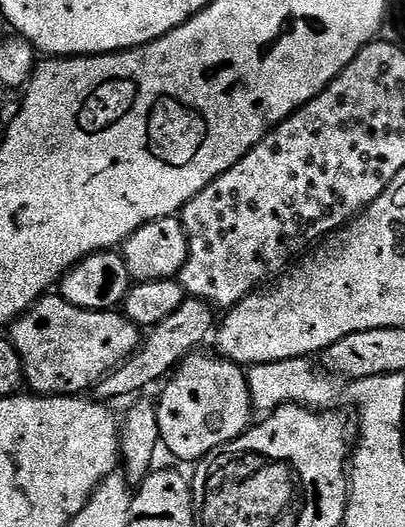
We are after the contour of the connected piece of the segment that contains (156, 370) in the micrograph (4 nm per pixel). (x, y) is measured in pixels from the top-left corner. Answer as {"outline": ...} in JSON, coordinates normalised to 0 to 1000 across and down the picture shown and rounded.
{"outline":[[[469,564],[454,565],[452,575],[447,579],[437,579],[437,586],[430,588],[427,594],[417,594],[417,602],[407,602],[407,609],[398,609],[388,617],[378,617],[373,622],[368,622],[360,634],[351,638],[348,649],[343,653],[343,660],[338,660],[338,664],[331,666],[321,681],[311,681],[311,685],[306,685],[301,693],[296,693],[296,696],[284,698],[284,702],[267,708],[267,712],[262,712],[249,725],[235,729],[230,736],[232,755],[244,761],[267,761],[264,757],[304,757],[311,753],[311,750],[336,748],[333,751],[341,751],[346,746],[353,746],[353,744],[341,746],[341,742],[353,742],[360,738],[360,734],[378,732],[383,725],[388,725],[385,729],[390,729],[395,723],[410,721],[415,713],[420,713],[422,706],[430,704],[432,698],[440,696],[442,691],[449,689],[452,683],[459,681],[464,674],[489,668],[494,660],[499,660],[491,657],[496,657],[499,651],[509,647],[509,643],[514,649],[516,638],[523,634],[526,622],[533,619],[533,613],[536,613],[536,598],[531,605],[528,596],[533,598],[533,592],[526,588],[521,577],[509,575],[509,571],[504,571],[501,567],[474,567]]]}

